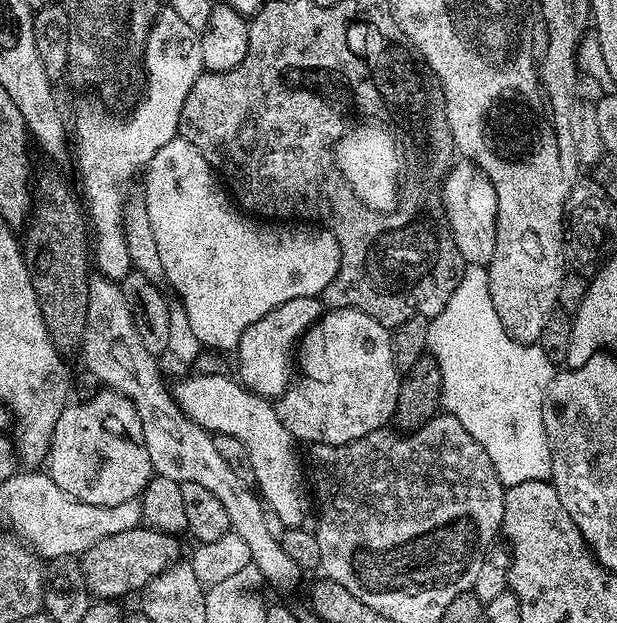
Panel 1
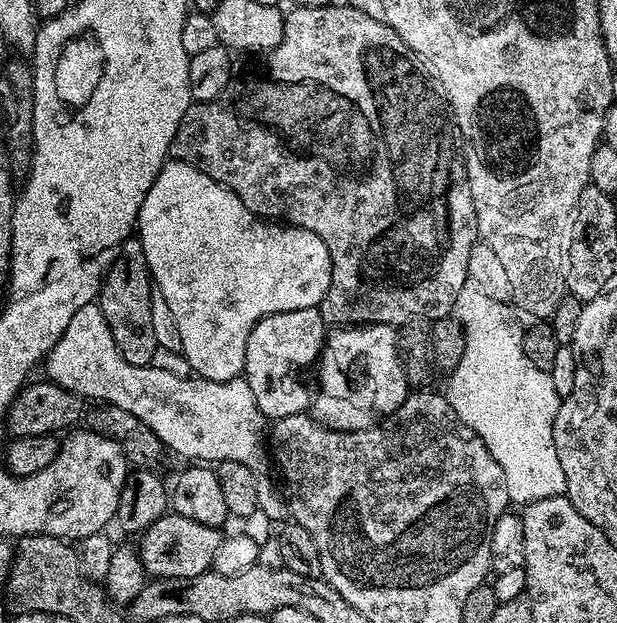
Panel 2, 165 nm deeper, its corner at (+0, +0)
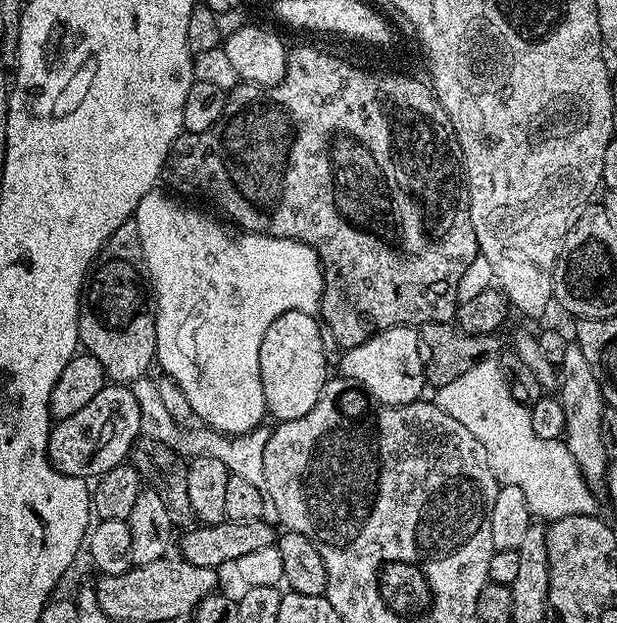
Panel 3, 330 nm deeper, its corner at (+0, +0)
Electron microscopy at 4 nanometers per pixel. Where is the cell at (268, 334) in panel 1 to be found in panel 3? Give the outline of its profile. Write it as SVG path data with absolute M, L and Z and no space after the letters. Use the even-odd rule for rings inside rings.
M287 312L271 324L270 330L266 330L266 338L262 338L262 350L258 354L258 362L264 407L267 415L273 416L273 421L293 420L302 418L302 414L310 414L310 410L314 410L314 402L318 402L318 398L323 394L330 373L328 373L328 356L324 353L324 336L320 333L320 328L322 329L322 324L316 316L305 312Z

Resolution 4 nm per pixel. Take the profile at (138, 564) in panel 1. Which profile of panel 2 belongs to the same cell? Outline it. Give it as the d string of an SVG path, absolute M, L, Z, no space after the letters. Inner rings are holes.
M169 511L143 532L141 540L144 541L138 544L138 551L149 577L189 580L211 569L221 539L221 529L202 526L202 522L194 522L191 518L182 518L178 513Z

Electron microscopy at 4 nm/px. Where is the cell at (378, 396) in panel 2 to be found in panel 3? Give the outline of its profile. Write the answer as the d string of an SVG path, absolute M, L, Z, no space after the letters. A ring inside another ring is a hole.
M415 327L391 328L371 336L366 342L347 349L340 360L340 373L348 382L357 380L380 406L397 408L413 404L425 395L424 353L420 351L420 333Z

